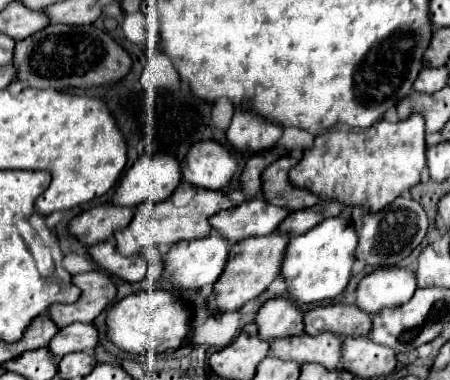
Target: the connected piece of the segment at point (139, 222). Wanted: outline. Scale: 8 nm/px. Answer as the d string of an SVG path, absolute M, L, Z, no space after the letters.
M198 189L196 197L184 205L184 207L176 207L170 199L160 201L160 203L142 203L136 207L136 213L130 221L130 225L122 231L114 233L116 239L116 249L118 253L124 253L126 257L138 255L142 249L154 247L154 245L174 245L178 241L192 241L192 239L200 239L200 237L208 237L212 233L212 227L208 223L208 219L212 215L216 215L222 209L230 209L234 207L232 201L220 191L220 193L212 193L210 189Z

